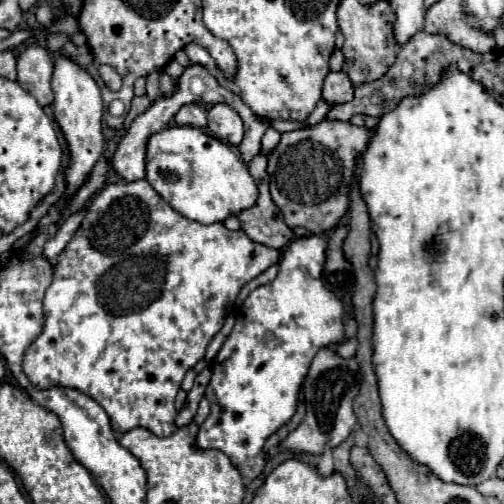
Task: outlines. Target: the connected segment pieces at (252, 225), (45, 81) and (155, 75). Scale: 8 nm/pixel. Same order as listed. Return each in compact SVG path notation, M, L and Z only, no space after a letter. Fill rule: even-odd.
M256 156L248 164L250 176L258 184L258 200L252 208L246 208L238 212L238 220L242 224L242 230L258 244L270 246L270 248L284 248L292 238L292 230L284 224L280 210L270 198L268 192L268 174L266 174L266 156Z
M30 44L18 56L16 82L20 82L20 86L24 86L24 90L28 90L42 106L48 106L54 100L50 78L52 78L52 58L48 50L38 44Z
M155 69L146 78L146 91L150 100L150 104L159 96L160 76L163 72L162 69Z

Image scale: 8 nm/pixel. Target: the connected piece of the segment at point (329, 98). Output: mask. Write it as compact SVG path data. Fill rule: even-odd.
M330 72L324 80L322 98L326 102L338 104L338 102L350 102L354 98L354 84L350 82L348 74L344 72Z

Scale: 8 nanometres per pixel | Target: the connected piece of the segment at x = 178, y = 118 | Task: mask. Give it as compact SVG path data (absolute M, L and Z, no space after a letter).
M184 104L178 114L174 116L174 122L178 126L196 126L204 128L206 126L206 106L204 104Z

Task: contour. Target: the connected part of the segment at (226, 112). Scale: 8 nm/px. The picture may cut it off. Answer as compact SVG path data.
M220 102L208 110L208 130L226 144L238 146L244 134L240 114L228 104Z

